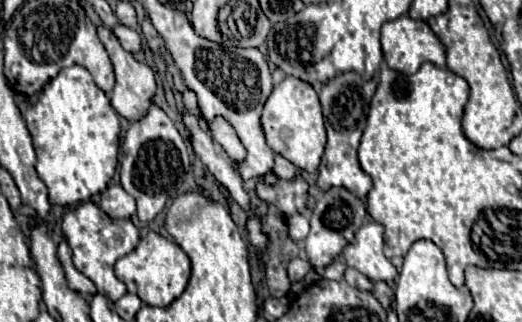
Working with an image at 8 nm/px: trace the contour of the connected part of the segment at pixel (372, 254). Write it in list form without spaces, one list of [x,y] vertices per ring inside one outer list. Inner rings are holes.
[[[367,222],[355,234],[355,240],[343,250],[349,266],[365,274],[369,280],[393,280],[397,276],[395,266],[383,254],[383,226],[379,222]]]

